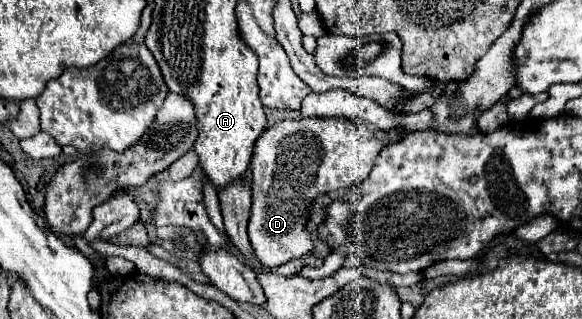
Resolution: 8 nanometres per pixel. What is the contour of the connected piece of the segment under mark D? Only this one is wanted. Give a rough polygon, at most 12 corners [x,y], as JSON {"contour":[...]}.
{"contour":[[348,118],[256,140],[248,236],[272,270],[310,254],[308,206],[360,184],[382,142]]}

